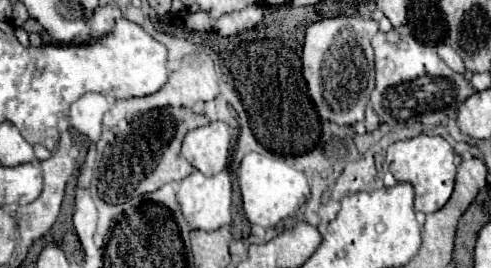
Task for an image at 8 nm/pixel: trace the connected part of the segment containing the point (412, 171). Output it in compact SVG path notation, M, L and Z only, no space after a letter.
M417 135L413 139L397 141L387 149L387 161L397 181L413 185L415 211L435 213L449 201L455 185L455 153L441 135Z

